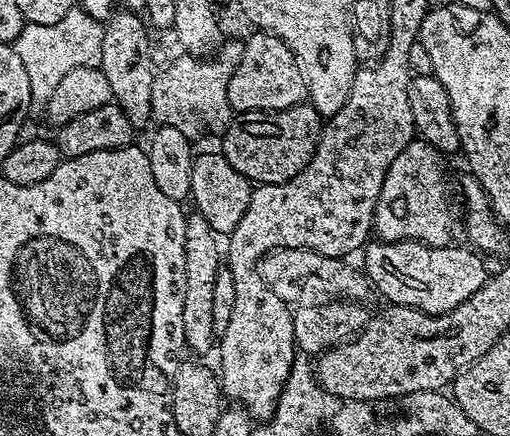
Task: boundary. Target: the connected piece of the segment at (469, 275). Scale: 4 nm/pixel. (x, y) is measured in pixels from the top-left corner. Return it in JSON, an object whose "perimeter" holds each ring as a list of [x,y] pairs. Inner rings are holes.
{"perimeter":[[[375,240],[362,251],[361,269],[368,282],[376,291],[380,290],[388,303],[396,306],[411,306],[426,314],[444,314],[459,304],[465,304],[479,288],[484,286],[489,277],[489,269],[482,257],[466,245],[426,246],[420,242],[384,242]]]}

